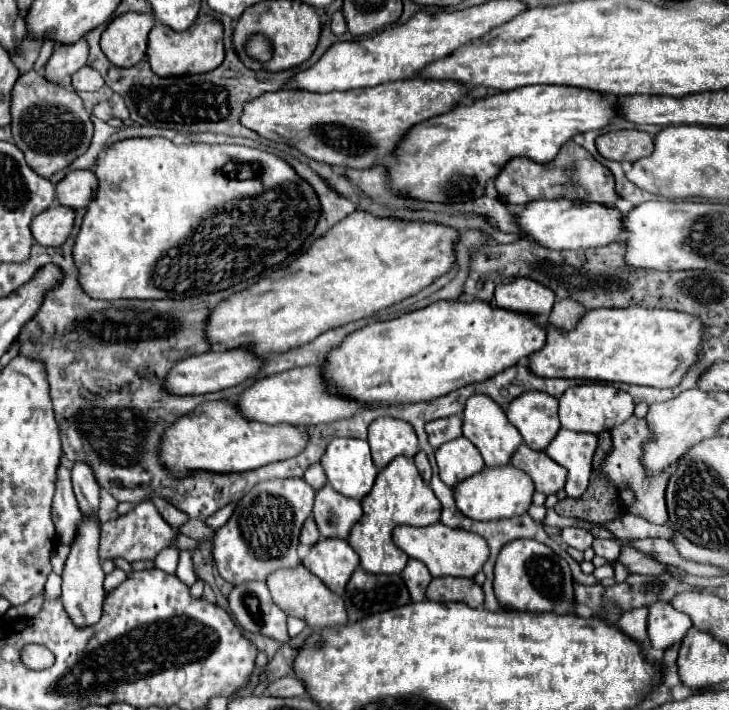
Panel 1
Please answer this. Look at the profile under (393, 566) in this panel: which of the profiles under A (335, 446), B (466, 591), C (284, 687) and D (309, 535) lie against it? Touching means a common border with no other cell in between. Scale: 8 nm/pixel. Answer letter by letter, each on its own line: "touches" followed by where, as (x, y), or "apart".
A: touches (372, 486)
B: apart
C: apart
D: apart

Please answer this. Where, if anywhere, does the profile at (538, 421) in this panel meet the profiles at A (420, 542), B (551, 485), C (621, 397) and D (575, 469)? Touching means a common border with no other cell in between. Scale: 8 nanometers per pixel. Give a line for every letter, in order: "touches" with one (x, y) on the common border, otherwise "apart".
A: apart
B: touches (532, 448)
C: touches (557, 413)
D: touches (552, 439)

